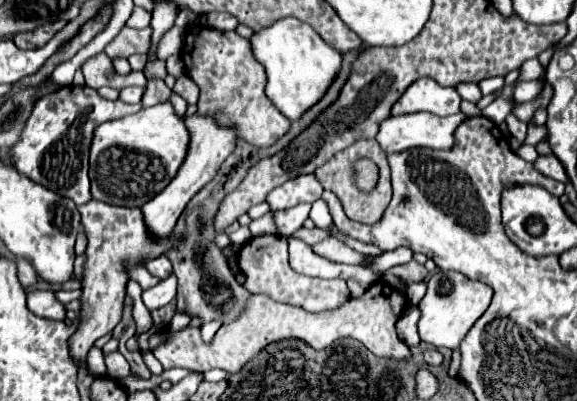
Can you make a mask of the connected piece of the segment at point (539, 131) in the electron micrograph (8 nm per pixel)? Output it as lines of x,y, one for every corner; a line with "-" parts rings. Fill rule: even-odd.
529,120
529,130
527,130
525,144
529,144
529,146
537,146
541,140
547,140
547,138
549,138
547,126
537,126
537,124
533,124
533,120

